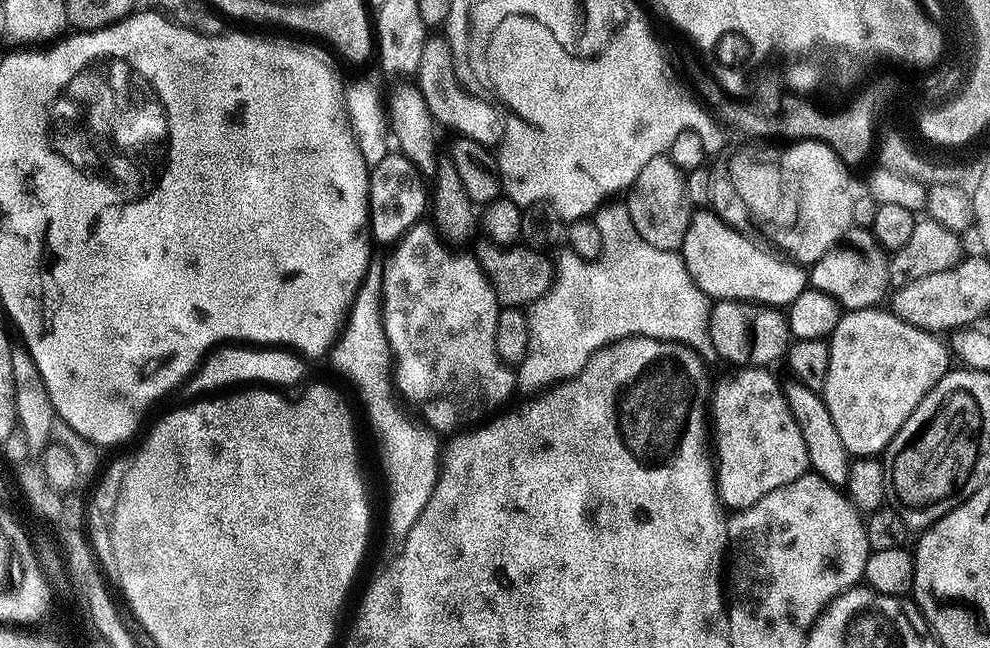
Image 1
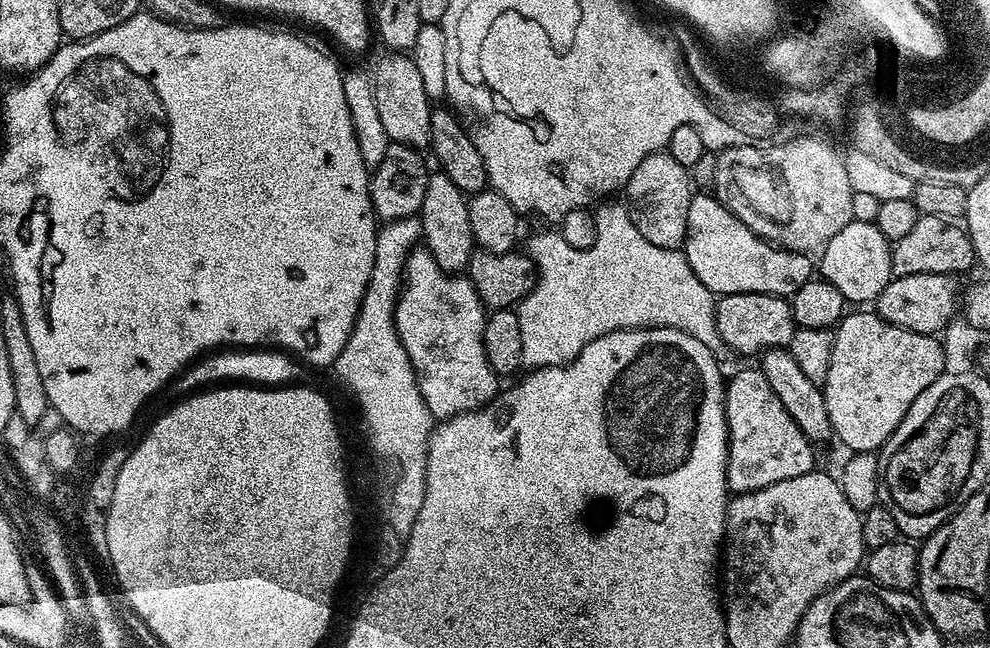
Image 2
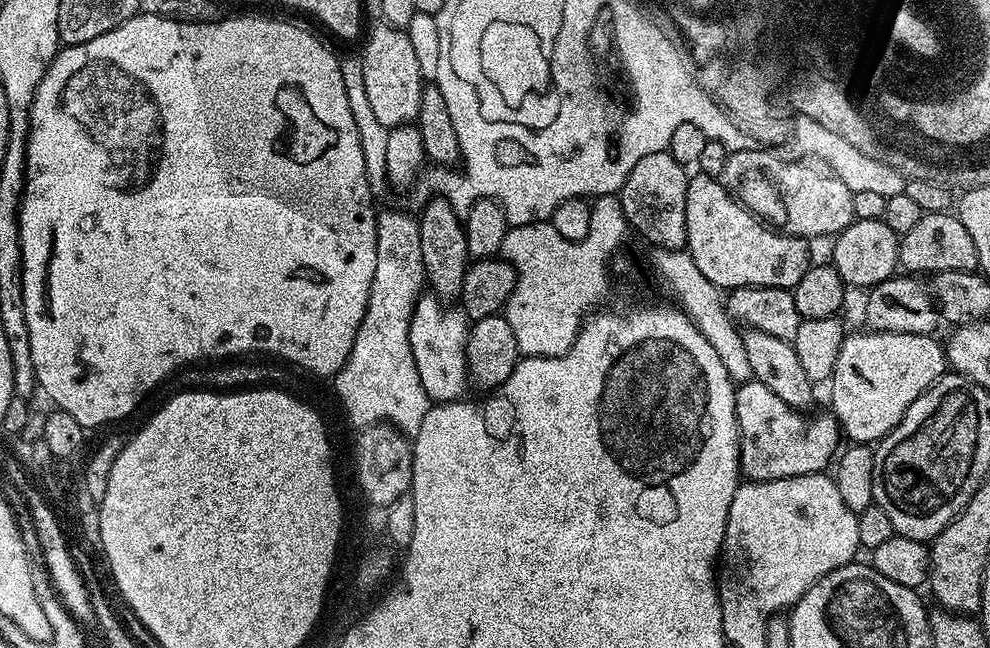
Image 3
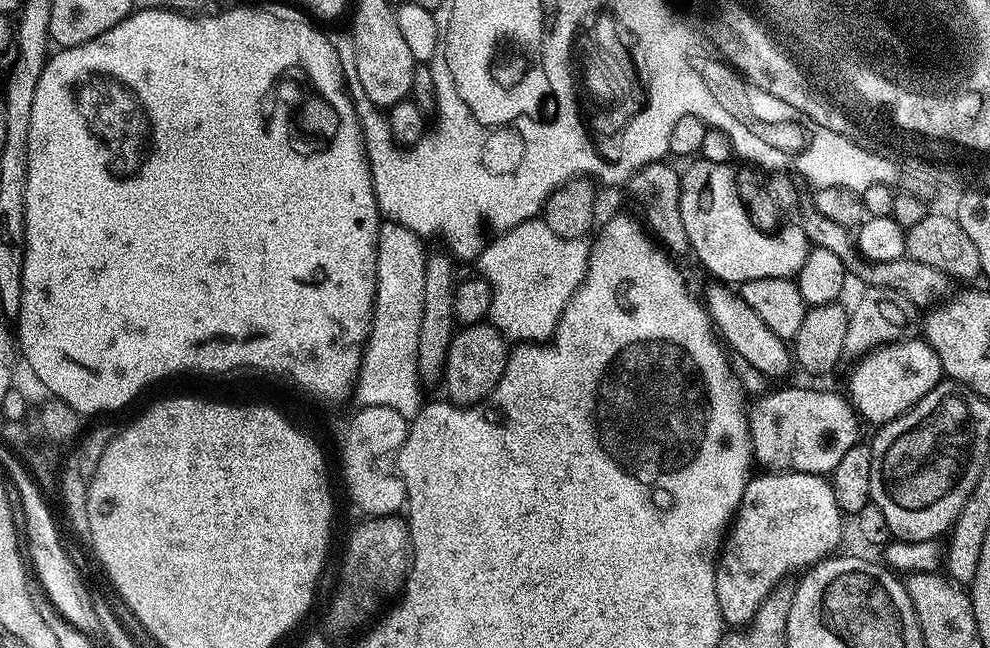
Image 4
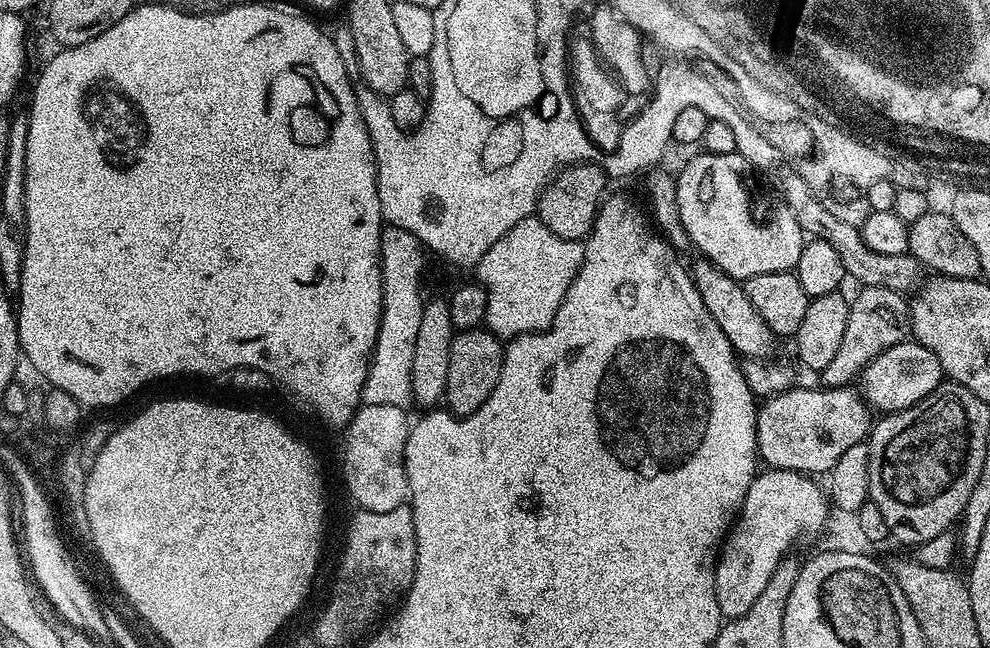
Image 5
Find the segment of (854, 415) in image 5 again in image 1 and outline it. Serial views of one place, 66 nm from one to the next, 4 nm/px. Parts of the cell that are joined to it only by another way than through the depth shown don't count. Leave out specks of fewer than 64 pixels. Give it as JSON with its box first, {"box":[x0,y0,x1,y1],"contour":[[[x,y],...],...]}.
{"box":[710,368,809,510],"contour":[[[742,368],[733,371],[733,376],[724,376],[715,381],[710,392],[710,428],[714,433],[714,467],[716,490],[725,509],[739,510],[754,506],[758,498],[766,498],[770,490],[794,482],[794,478],[809,471],[806,442],[802,442],[802,430],[790,414],[788,399],[782,394],[781,381],[771,376],[768,368]]]}

